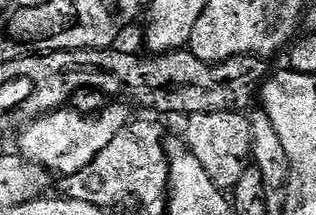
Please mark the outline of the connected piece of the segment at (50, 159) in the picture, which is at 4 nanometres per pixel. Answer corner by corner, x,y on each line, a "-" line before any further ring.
120,104
110,105
91,115
75,112
71,108
61,108
49,114
40,115
18,132
21,132
18,136
19,155
29,165
42,166
62,174
61,176
78,173
91,164
96,155
106,148
119,130
128,123
128,116
124,110
126,108

